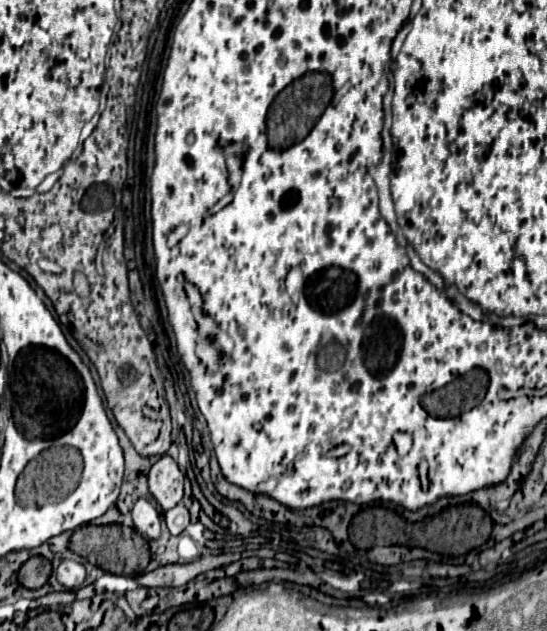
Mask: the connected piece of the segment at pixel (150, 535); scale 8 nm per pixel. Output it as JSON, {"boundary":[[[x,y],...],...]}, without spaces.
{"boundary":[[[145,498],[137,500],[131,514],[133,514],[135,530],[141,536],[145,536],[147,540],[155,540],[159,536],[159,512],[151,506],[149,500]]]}

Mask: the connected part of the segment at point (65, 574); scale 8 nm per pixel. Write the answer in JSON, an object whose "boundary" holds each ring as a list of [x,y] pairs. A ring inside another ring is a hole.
{"boundary":[[[63,560],[57,568],[57,580],[65,588],[79,588],[85,580],[85,568],[75,560]]]}

